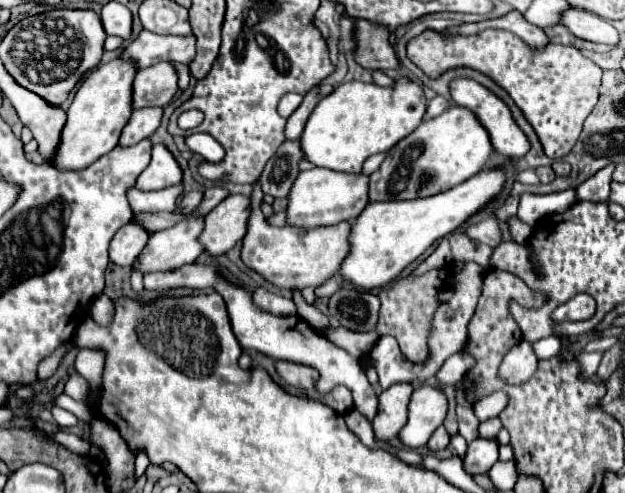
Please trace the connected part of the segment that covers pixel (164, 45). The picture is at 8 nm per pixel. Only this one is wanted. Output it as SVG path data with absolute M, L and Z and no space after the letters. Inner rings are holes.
M141 31L135 41L123 51L125 59L137 61L137 67L151 67L159 61L175 61L189 65L195 59L195 37L193 35L157 35Z

